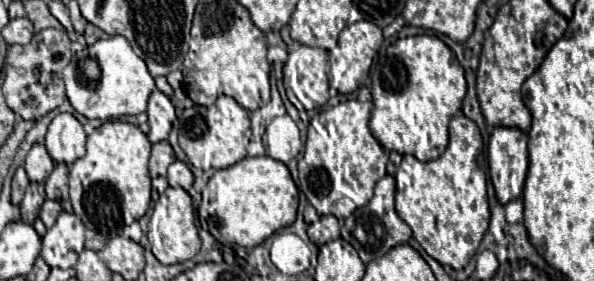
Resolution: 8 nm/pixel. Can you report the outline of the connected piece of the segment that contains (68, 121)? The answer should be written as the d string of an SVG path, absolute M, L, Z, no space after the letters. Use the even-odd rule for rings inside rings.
M62 112L50 122L46 134L46 150L54 162L72 164L84 154L84 144L86 132L74 114Z

